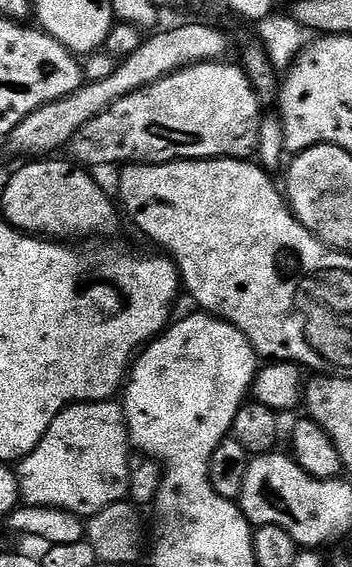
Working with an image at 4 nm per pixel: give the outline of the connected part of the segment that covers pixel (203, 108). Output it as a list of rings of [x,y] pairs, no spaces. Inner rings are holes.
[[[229,63],[192,64],[119,98],[73,135],[67,145],[68,155],[90,169],[100,164],[169,164],[172,160],[252,157],[257,151],[262,101],[244,68]]]

